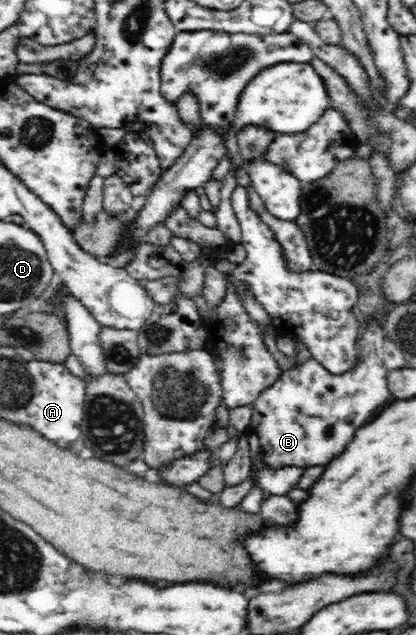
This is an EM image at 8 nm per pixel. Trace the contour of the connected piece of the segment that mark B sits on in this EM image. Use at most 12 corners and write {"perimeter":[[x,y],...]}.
{"perimeter":[[380,283],[354,371],[310,358],[260,392],[260,469],[326,465],[392,399]]}

